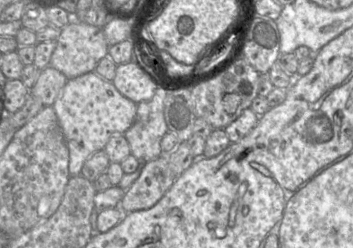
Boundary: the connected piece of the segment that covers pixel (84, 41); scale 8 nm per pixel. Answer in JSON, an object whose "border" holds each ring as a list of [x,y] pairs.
{"border":[[[71,21],[65,25],[56,40],[56,48],[49,66],[59,70],[67,79],[72,79],[95,71],[98,62],[108,56],[109,45],[103,34],[103,27],[96,27],[81,21]]]}

